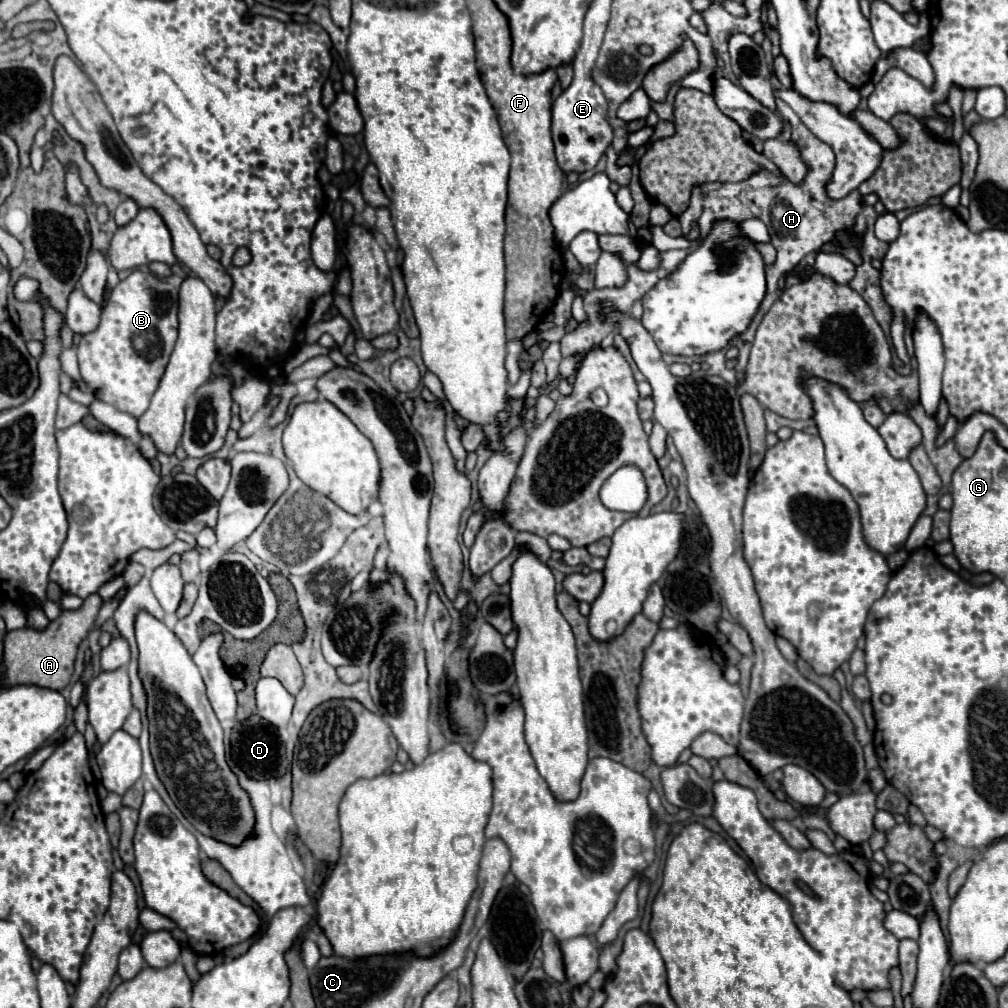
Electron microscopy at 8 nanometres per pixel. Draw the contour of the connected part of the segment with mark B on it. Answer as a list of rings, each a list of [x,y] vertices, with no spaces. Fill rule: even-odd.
[[[134,270],[126,280],[112,288],[98,330],[82,336],[76,346],[82,380],[92,394],[106,404],[116,406],[140,418],[150,404],[154,390],[166,370],[178,336],[178,288],[166,280]]]

